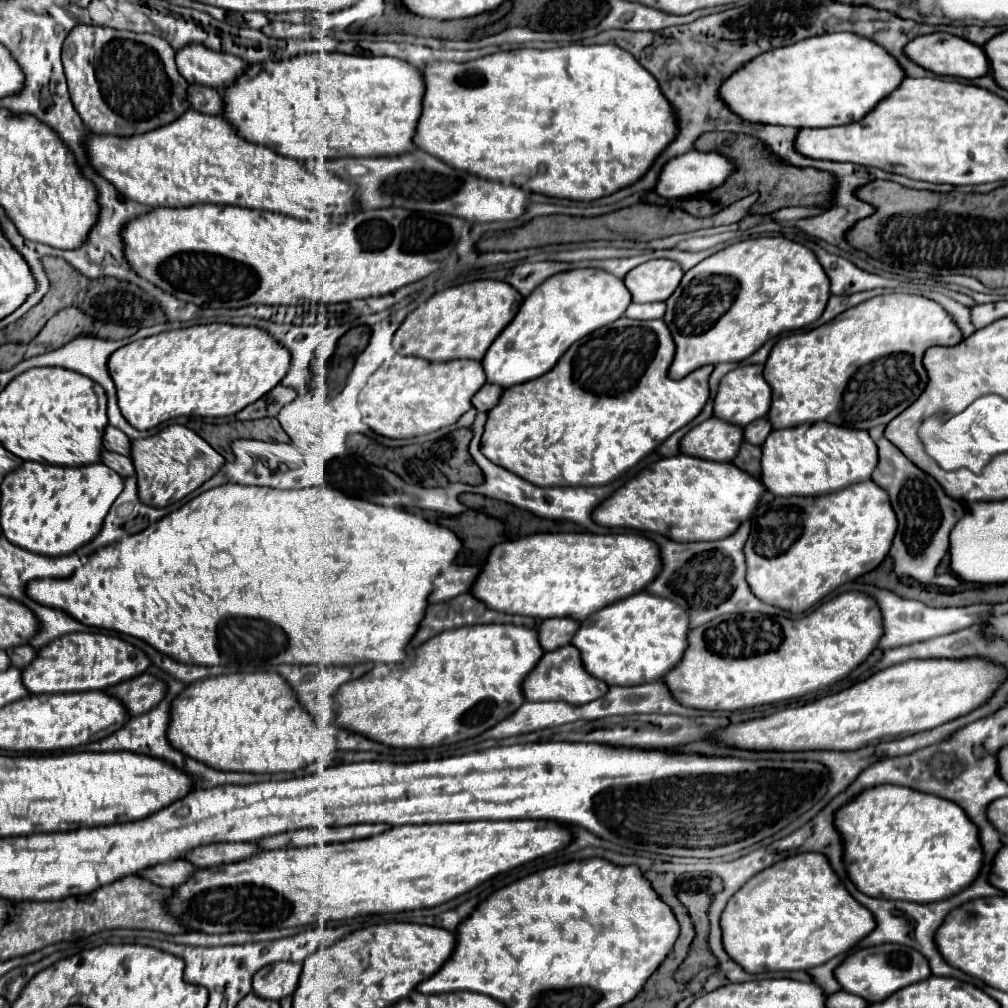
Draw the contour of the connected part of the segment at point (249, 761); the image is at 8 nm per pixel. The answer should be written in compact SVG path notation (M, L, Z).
M235 672L197 680L173 700L171 726L167 738L183 754L205 762L217 770L233 772L295 772L317 760L329 760L337 754L337 732L333 724L317 722L311 712L295 698L295 692L277 672Z

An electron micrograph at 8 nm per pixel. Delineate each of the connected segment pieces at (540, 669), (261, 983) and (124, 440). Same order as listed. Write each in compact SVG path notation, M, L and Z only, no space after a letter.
M571 644L571 646L563 646L559 650L553 652L545 652L543 662L539 662L539 666L535 666L535 670L525 678L523 682L523 694L529 702L547 702L547 700L563 700L575 706L593 702L595 698L601 698L603 694L607 694L607 684L595 676L591 676L583 662L581 662L581 654L579 650Z
M277 962L265 966L253 978L253 992L259 998L281 1000L295 992L299 976L301 976L301 964L295 962Z
M107 426L105 428L105 436L103 436L103 446L111 452L129 456L131 454L131 440L115 426Z

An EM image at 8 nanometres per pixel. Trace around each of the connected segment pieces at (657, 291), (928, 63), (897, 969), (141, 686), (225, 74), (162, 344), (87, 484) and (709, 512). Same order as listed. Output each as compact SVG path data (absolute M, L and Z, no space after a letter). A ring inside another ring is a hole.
M649 260L625 276L633 302L667 300L683 278L683 270L673 260Z
M933 32L927 36L919 36L915 40L911 40L911 44L907 44L907 54L923 68L935 72L935 74L943 74L943 76L959 76L959 78L979 78L985 76L989 72L989 58L985 54L985 50L965 38L953 36L949 32Z
M879 944L879 946L857 950L835 970L835 978L845 992L857 994L871 1004L883 1002L897 990L921 982L929 976L931 976L931 968L927 958L923 958L923 954L919 954L915 948L901 946L901 944Z
M141 674L139 678L111 686L107 694L119 698L131 716L139 716L155 708L165 698L167 684L153 674Z
M185 46L177 52L177 68L189 84L203 84L221 92L245 74L247 62L233 54L207 50L205 46Z
M211 323L205 326L189 326L179 330L161 332L143 340L135 340L111 354L109 374L117 388L119 408L131 426L137 430L149 430L177 416L231 416L253 404L269 390L273 390L287 374L291 354L269 332L255 326L233 326L229 323Z
M23 462L5 476L1 492L3 536L11 544L35 554L65 556L85 546L101 532L111 504L123 492L123 478L103 462L79 468Z
M687 454L661 458L623 484L599 510L595 522L607 528L659 532L675 542L719 540L731 536L757 508L765 486L759 478L739 470L733 462L713 462Z

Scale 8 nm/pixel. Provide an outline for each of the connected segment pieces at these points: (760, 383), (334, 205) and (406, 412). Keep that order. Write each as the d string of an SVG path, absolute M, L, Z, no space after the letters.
M747 364L747 366L737 366L729 374L723 376L719 384L719 392L715 396L715 416L727 418L727 422L735 422L737 426L747 426L749 422L767 416L771 408L771 386L763 378L763 366L761 364Z
M189 110L179 118L179 122L171 122L163 130L153 130L151 134L141 134L139 138L99 138L89 134L87 138L89 158L93 168L105 176L115 188L135 202L153 206L153 208L187 208L195 204L231 204L241 208L269 210L281 212L293 218L305 218L311 210L319 210L323 214L347 214L359 210L357 186L347 182L325 170L323 176L309 172L299 160L275 154L271 148L247 142L239 138L235 128L219 116L205 116L195 110Z
M395 356L371 374L359 394L363 422L387 438L413 438L455 424L469 408L475 392L487 382L481 362L429 362L413 356Z

